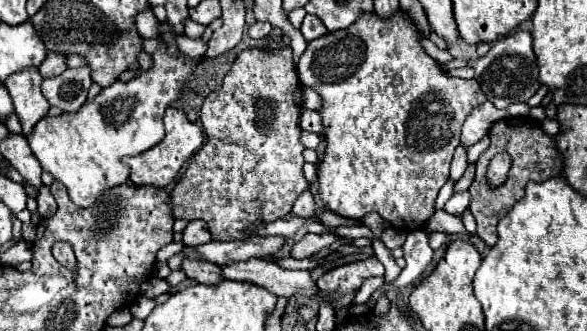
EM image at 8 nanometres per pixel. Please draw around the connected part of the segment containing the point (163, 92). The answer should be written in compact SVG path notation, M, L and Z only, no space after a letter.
M177 36L177 46L183 54L181 58L169 56L167 46L163 46L153 54L155 64L151 70L141 72L127 84L117 80L107 86L107 90L101 90L93 102L85 102L77 112L41 118L27 136L43 172L49 172L55 180L65 184L69 198L77 206L89 208L99 202L107 190L125 184L129 168L123 168L123 158L137 156L163 140L163 112L183 94L195 64L207 50L201 38L191 40L187 36Z

